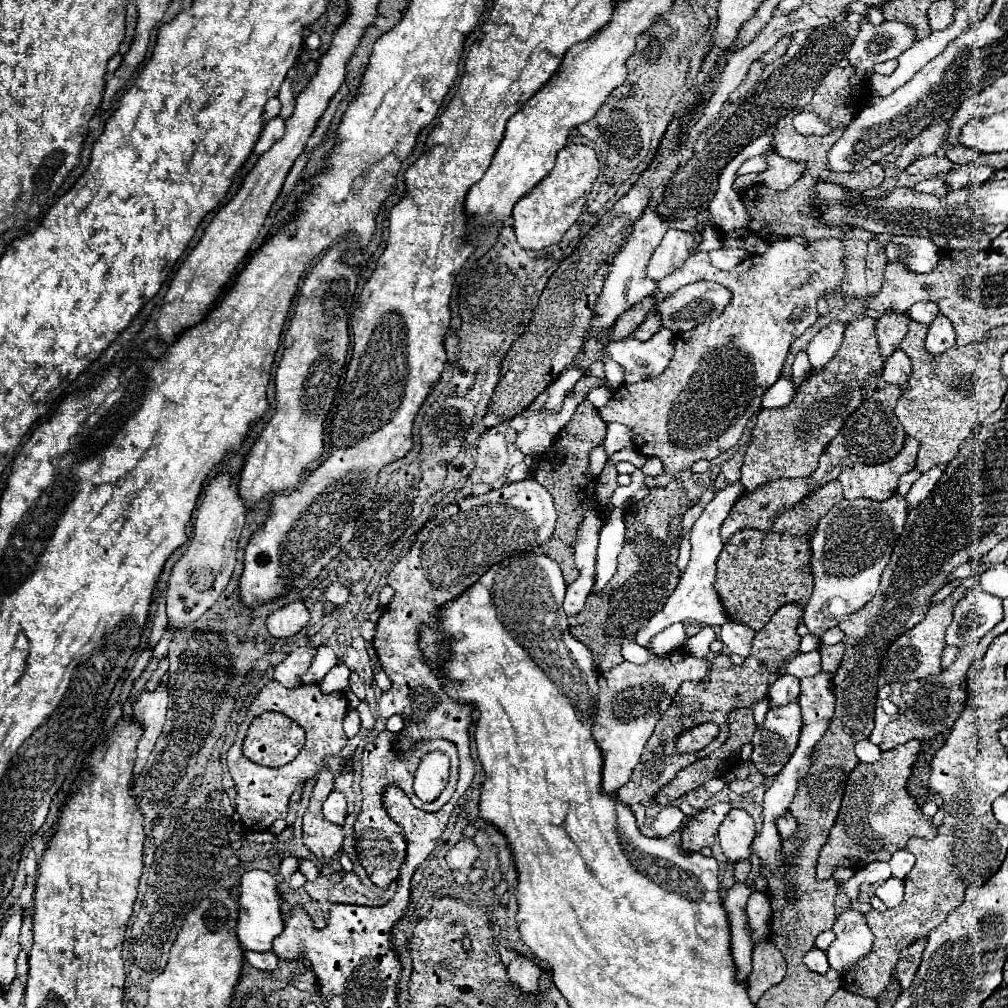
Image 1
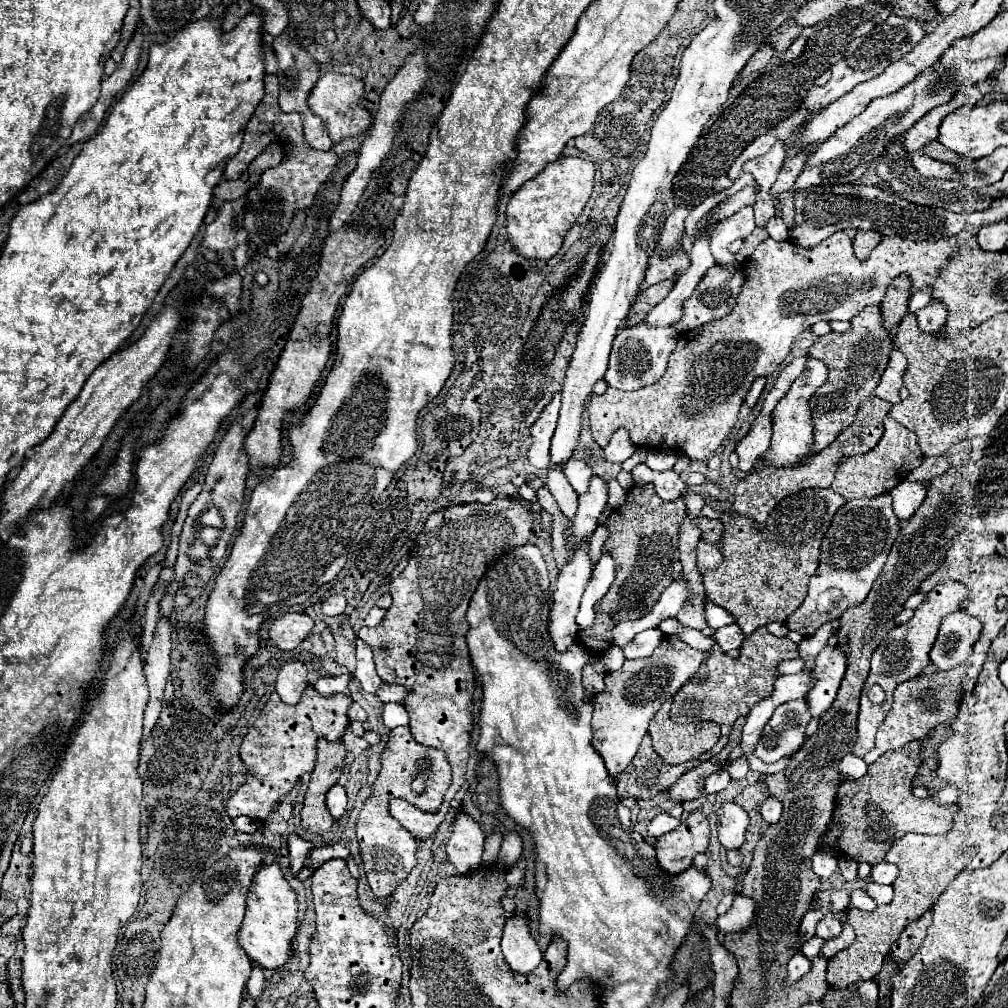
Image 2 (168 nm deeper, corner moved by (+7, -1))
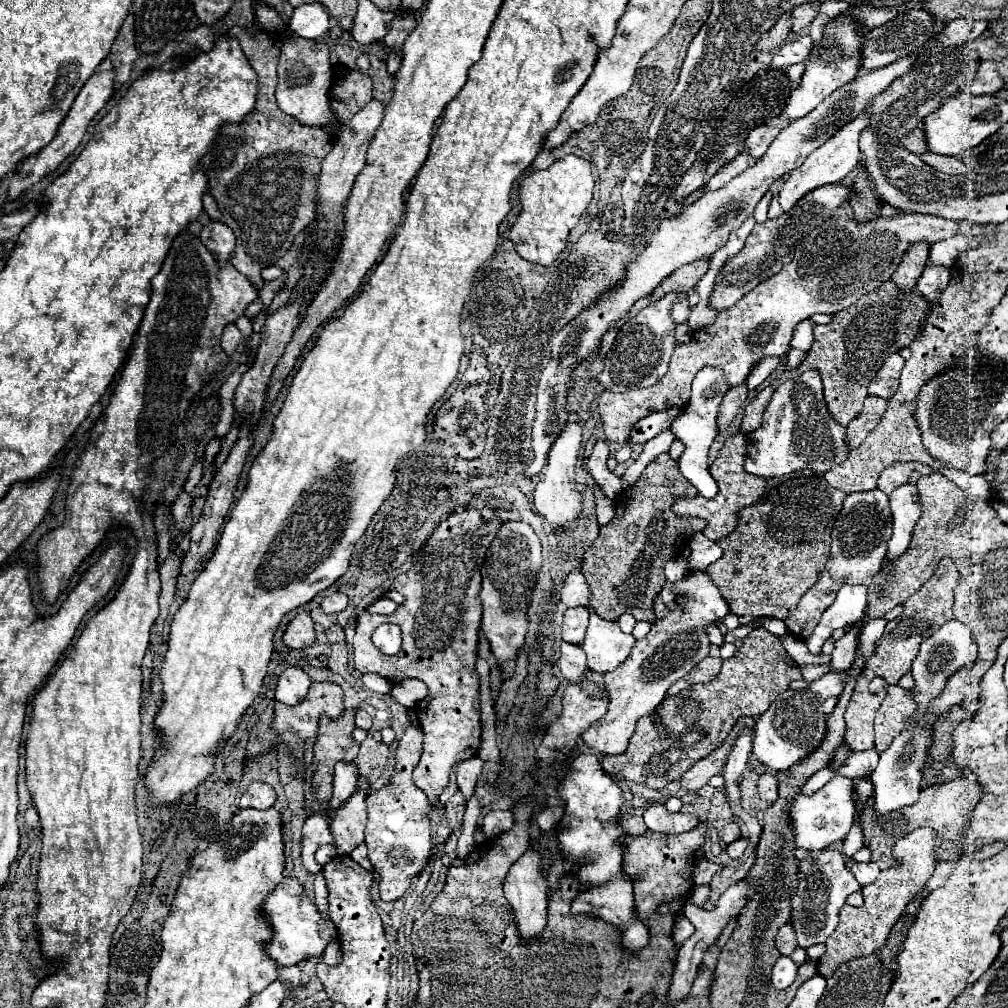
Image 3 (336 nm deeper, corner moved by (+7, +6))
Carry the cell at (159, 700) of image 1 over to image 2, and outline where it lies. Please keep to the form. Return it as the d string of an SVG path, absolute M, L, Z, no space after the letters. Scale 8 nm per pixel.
M160 615L158 619L154 641L148 647L144 671L150 687L150 699L144 711L144 737L148 737L158 721L160 707L162 707L162 693L170 673L170 619L168 617Z

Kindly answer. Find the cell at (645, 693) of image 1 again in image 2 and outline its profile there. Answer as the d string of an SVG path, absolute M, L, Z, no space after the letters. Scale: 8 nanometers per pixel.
M668 635L662 639L658 649L644 659L624 661L620 671L606 673L604 683L606 691L596 697L594 717L592 717L592 747L604 759L606 769L612 777L616 777L628 763L634 759L640 739L648 733L648 723L660 705L678 693L678 689L698 673L700 665L704 663L704 653L692 649L690 645L682 643L680 639Z

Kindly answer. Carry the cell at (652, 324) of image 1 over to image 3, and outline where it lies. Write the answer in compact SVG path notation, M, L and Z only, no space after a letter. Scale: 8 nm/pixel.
M682 296L680 302L676 302L676 306L672 306L672 320L674 320L674 324L684 324L688 320L688 314L690 314L688 296Z

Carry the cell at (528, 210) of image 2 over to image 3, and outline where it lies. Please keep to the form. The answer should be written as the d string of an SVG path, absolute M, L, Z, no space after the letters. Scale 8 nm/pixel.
M566 154L550 168L530 172L518 186L520 214L510 230L516 252L534 264L550 266L564 250L568 232L578 224L580 216L588 208L594 190L592 166L576 154Z

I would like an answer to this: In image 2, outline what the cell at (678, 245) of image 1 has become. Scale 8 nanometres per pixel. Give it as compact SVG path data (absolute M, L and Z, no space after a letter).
M678 205L670 213L670 217L666 219L666 233L662 233L662 237L660 237L662 249L670 249L670 247L678 245L678 241L682 239L682 233L684 233L684 219L686 217L688 217L686 205Z

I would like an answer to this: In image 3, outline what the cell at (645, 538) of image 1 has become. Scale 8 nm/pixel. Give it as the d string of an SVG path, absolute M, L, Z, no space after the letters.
M667 452L648 465L634 486L622 490L616 516L610 524L600 526L598 538L584 550L582 568L590 586L590 612L604 620L618 620L626 612L636 620L654 618L656 594L666 584L664 564L684 550L688 534L692 538L706 526L700 518L678 516L672 510L672 502L696 494L698 490L678 472L678 462L672 460Z

